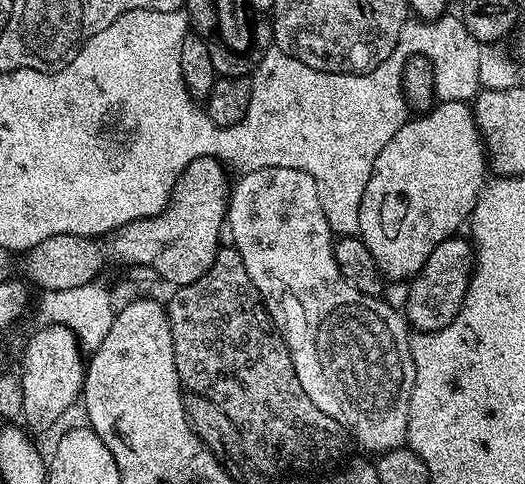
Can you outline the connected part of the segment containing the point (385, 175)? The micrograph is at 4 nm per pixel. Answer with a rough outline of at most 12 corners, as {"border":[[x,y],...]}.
{"border":[[439,103],[377,153],[358,238],[410,281],[488,175],[475,112]]}

